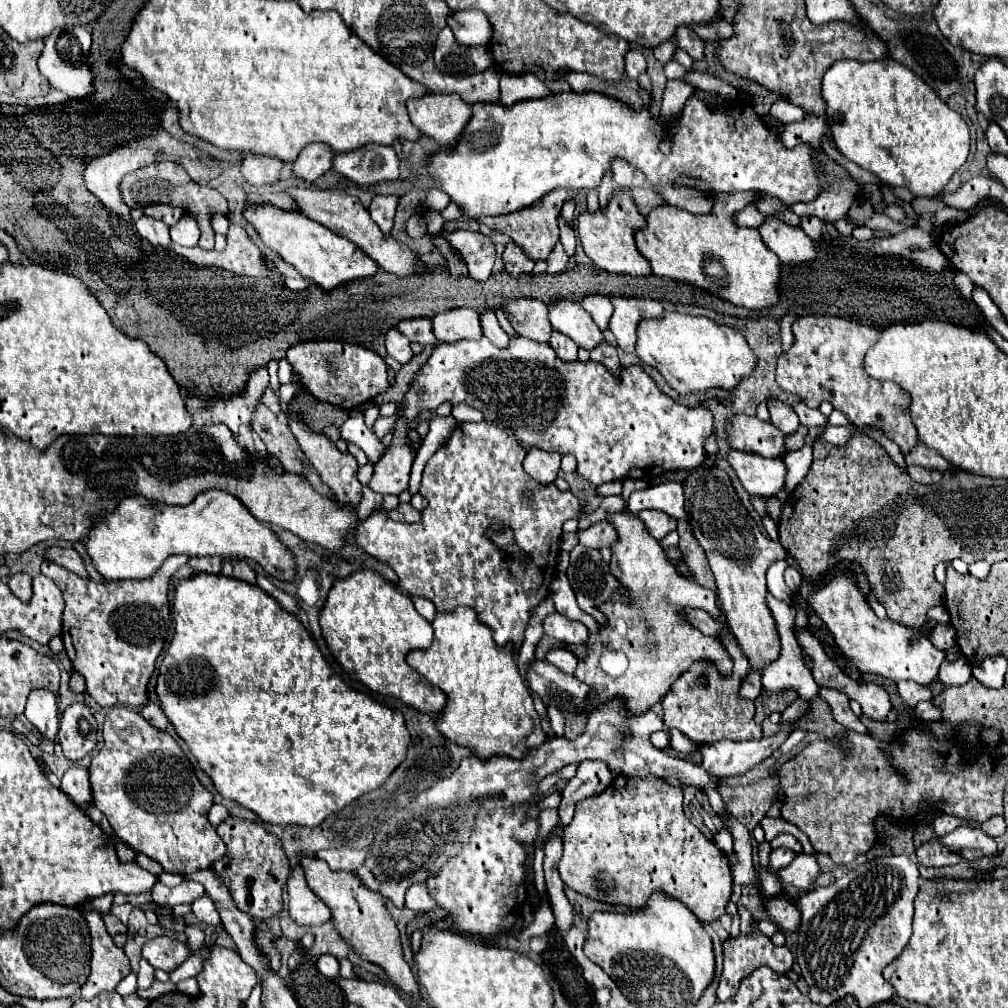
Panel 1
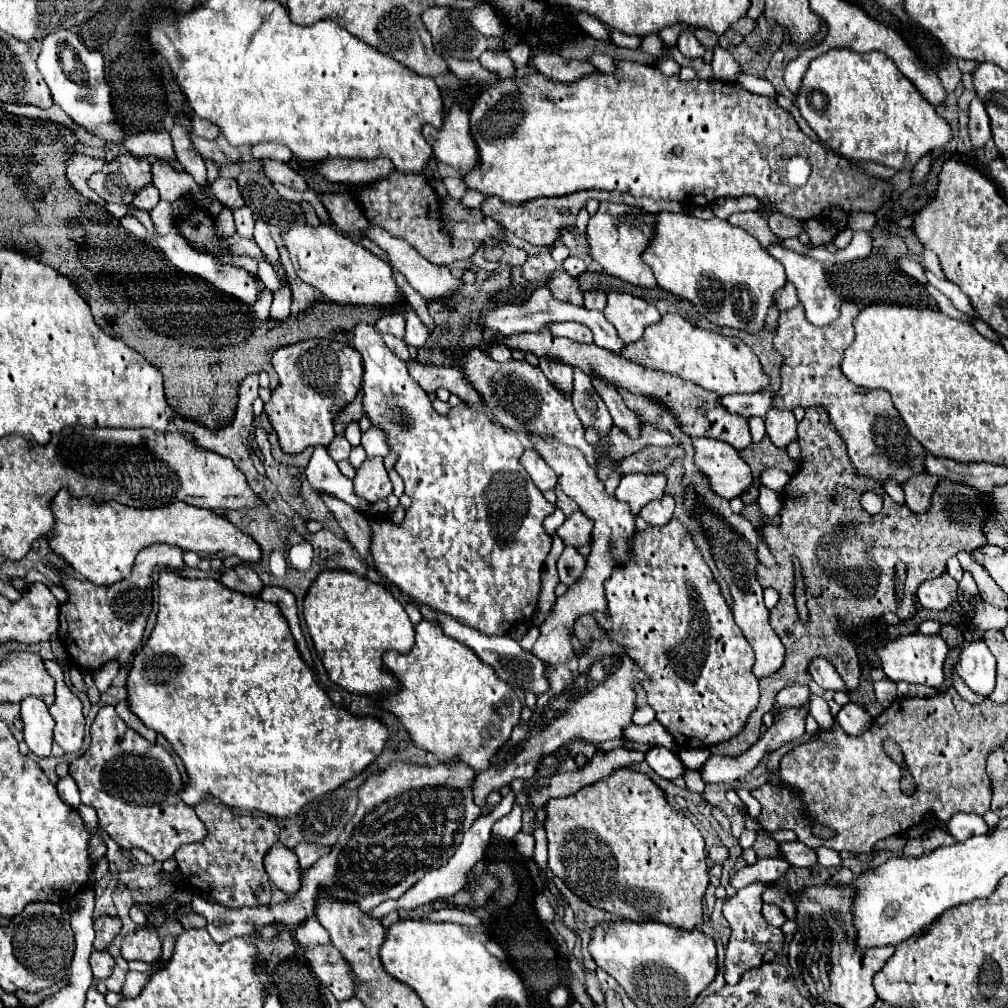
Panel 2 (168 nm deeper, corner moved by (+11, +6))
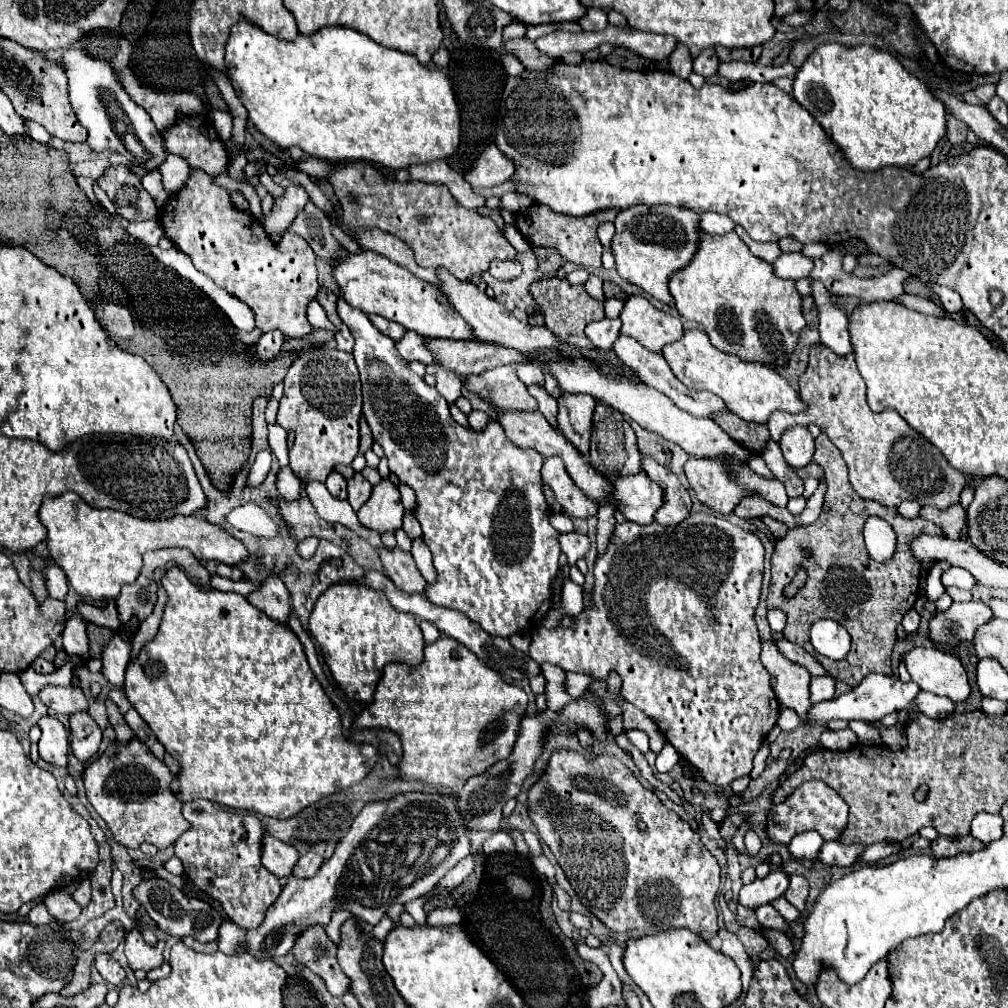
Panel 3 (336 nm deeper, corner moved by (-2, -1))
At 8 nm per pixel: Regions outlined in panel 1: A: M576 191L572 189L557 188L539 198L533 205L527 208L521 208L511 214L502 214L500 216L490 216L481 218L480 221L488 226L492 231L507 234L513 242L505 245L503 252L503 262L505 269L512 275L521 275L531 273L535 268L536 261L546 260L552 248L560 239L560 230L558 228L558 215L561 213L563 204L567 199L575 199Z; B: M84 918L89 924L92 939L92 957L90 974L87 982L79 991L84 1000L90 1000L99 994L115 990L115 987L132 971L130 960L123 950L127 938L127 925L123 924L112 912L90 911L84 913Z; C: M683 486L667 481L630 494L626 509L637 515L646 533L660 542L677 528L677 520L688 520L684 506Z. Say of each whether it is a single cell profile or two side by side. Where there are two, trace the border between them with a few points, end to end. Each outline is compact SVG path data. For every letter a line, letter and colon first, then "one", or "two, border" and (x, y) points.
A: two, border (513, 241), (518, 243), (535, 261)
B: two, border (101, 913), (106, 931), (122, 947)
C: two, border (635, 514), (641, 509), (658, 509), (664, 511), (676, 521)

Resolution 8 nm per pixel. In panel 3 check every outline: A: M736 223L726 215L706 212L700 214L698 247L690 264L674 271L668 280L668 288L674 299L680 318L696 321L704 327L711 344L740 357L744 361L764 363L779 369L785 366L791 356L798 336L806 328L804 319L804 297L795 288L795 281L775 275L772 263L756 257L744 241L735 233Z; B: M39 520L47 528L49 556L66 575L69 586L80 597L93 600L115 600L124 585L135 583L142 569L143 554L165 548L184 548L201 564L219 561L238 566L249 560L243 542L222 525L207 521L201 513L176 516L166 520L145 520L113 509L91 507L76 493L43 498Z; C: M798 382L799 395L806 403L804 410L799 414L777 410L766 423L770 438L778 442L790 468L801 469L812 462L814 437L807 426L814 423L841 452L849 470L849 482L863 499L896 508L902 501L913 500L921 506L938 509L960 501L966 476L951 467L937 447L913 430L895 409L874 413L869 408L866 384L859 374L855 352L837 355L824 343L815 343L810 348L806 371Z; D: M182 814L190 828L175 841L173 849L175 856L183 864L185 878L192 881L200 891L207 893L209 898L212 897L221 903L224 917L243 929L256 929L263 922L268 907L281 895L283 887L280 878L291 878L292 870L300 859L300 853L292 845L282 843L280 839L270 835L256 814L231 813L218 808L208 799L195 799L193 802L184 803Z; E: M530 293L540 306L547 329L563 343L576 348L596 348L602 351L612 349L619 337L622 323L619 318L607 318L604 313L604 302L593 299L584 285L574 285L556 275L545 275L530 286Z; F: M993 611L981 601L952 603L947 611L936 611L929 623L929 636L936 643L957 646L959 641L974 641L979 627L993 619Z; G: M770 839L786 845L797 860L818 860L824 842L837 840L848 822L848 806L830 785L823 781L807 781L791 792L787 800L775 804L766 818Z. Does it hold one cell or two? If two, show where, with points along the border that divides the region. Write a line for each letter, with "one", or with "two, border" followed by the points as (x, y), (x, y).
A: two, border (700, 230), (714, 235), (732, 231)
B: one
C: two, border (806, 426), (794, 424), (779, 437), (778, 442)
D: two, border (269, 833), (262, 838), (260, 862), (279, 878)
E: two, border (605, 316), (599, 320), (589, 322), (584, 327), (583, 332), (593, 347)
F: one
G: two, border (824, 841), (816, 830), (809, 829), (798, 833), (787, 846)

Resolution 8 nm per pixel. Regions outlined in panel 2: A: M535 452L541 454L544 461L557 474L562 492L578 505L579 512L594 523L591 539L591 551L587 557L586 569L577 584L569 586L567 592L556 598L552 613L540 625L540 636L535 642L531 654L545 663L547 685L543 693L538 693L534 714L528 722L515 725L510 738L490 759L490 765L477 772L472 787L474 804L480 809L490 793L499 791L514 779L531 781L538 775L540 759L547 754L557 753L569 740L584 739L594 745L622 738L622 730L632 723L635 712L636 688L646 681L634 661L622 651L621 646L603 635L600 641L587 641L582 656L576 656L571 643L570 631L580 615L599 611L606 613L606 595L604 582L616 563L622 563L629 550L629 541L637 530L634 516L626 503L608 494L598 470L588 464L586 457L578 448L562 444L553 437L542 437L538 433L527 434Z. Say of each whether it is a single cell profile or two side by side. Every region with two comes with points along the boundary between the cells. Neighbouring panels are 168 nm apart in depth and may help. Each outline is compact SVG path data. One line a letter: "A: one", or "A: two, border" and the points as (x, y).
A: one

